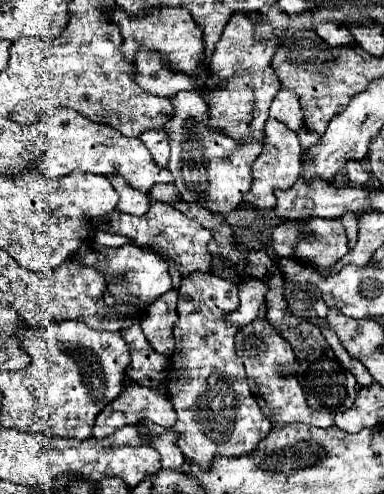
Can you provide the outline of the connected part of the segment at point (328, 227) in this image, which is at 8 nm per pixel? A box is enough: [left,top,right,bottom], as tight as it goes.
[295,218,349,270]

